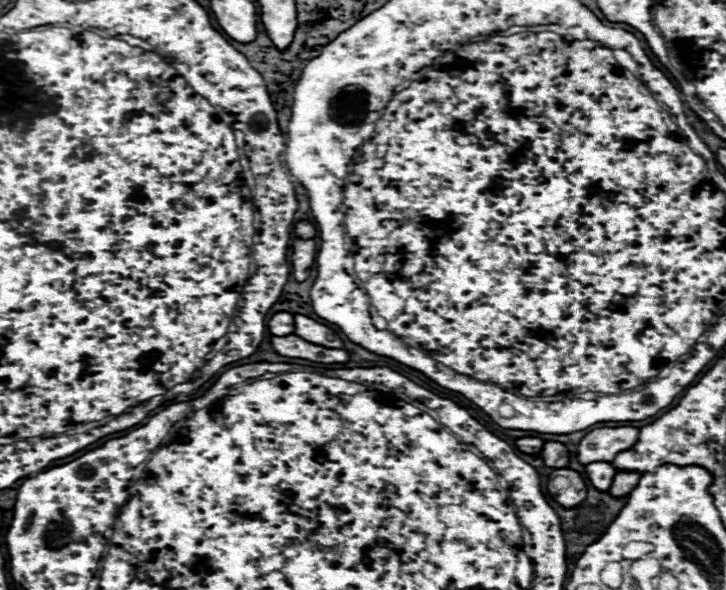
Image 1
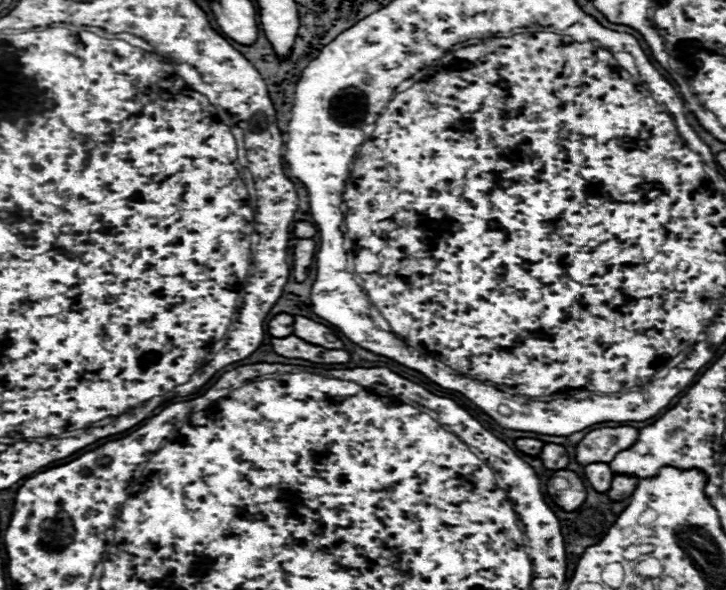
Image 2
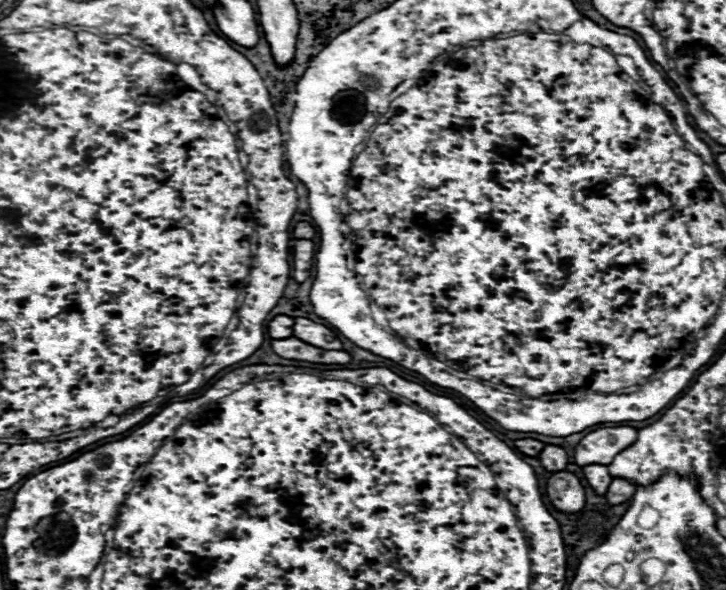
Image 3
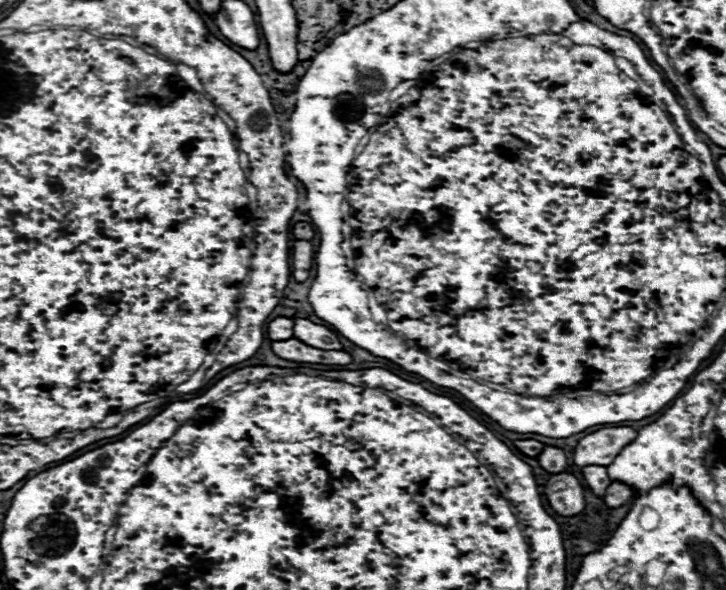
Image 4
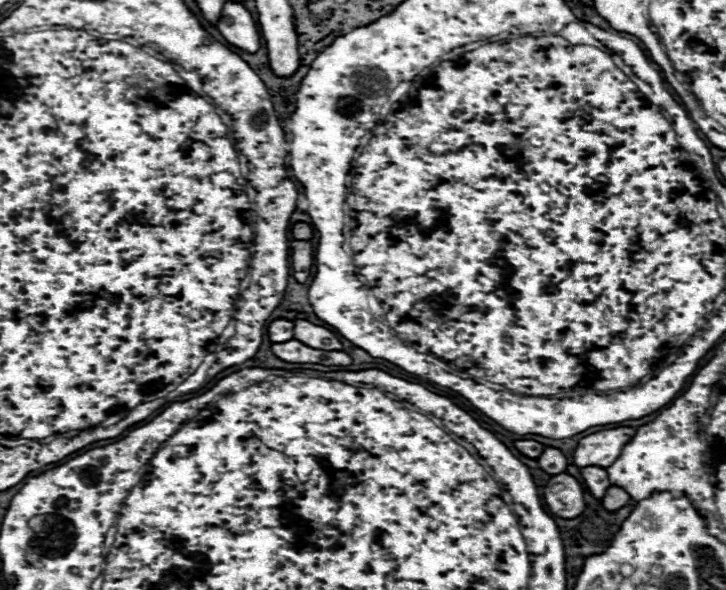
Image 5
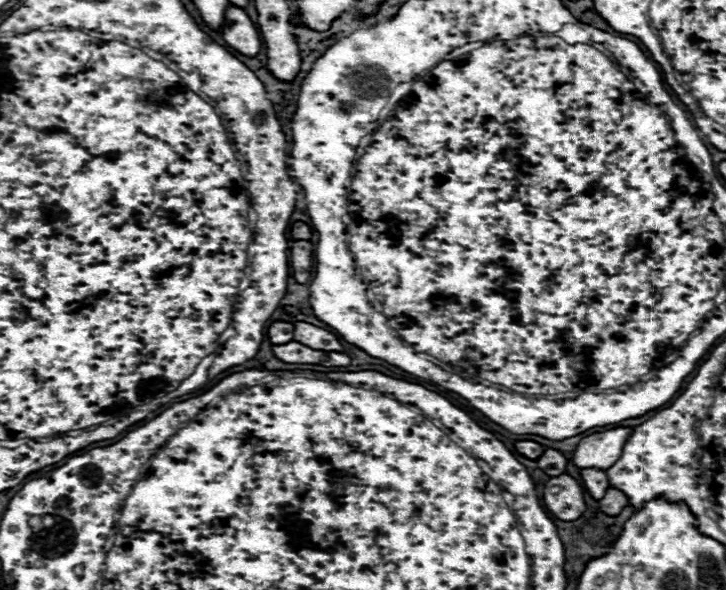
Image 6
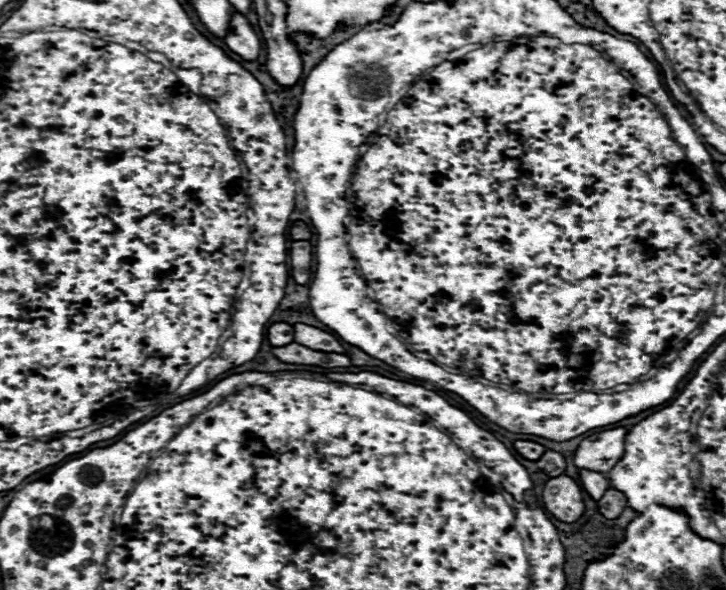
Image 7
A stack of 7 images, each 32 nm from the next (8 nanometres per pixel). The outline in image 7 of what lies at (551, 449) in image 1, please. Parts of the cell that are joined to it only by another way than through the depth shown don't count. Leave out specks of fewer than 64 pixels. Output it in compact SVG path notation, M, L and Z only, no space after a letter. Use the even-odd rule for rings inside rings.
M546 450L544 456L540 456L540 460L536 462L540 470L544 470L544 474L548 474L550 478L556 478L560 474L564 474L564 468L566 468L566 460L560 452L554 452L554 450Z

